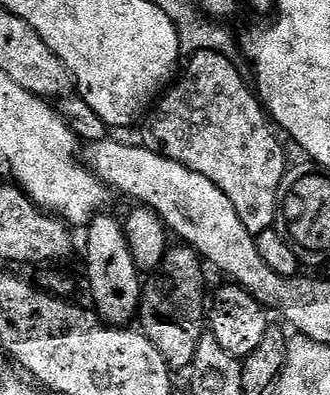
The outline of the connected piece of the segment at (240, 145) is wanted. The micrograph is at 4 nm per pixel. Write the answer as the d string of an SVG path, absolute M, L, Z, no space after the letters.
M194 52L188 60L185 73L176 77L177 85L144 117L144 147L211 178L231 198L235 214L249 232L270 231L277 218L277 191L287 167L286 149L275 138L260 99L245 85L234 61L218 52Z

